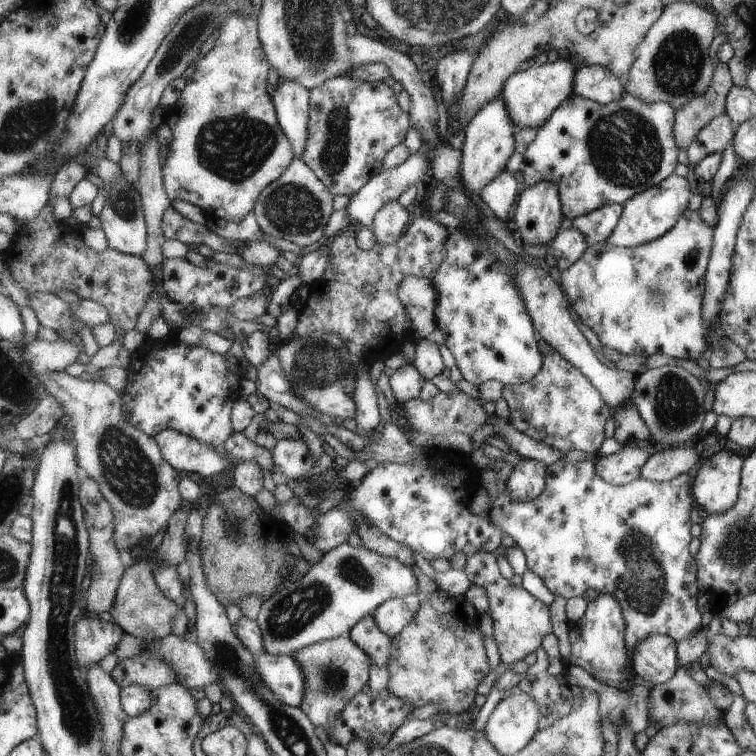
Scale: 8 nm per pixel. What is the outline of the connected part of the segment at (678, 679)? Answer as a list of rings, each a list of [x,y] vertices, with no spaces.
[[[691,664],[677,666],[672,678],[650,689],[649,725],[658,724],[663,727],[677,724],[677,722],[699,722],[699,724],[715,726],[723,721],[723,713],[716,708],[715,702],[709,697],[708,690],[690,677],[690,667]]]

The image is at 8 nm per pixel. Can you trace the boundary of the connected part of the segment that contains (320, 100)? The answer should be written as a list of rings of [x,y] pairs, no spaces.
[[[353,76],[331,78],[308,91],[310,136],[301,159],[331,195],[346,199],[382,172],[384,157],[404,140],[409,126],[409,116],[399,110],[395,94],[385,82],[357,80]]]

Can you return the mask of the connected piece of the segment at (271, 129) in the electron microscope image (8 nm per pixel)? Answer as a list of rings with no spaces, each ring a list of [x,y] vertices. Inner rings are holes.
[[[233,12],[221,18],[217,39],[202,58],[193,64],[194,71],[185,79],[185,88],[176,103],[164,110],[162,124],[171,129],[167,158],[163,160],[164,192],[174,204],[182,201],[199,208],[209,220],[221,219],[237,224],[253,211],[260,193],[279,178],[295,158],[295,150],[276,120],[276,110],[267,94],[267,62],[260,44],[257,20]]]

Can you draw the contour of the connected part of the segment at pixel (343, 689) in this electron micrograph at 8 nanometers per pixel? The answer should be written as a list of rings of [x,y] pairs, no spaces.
[[[347,635],[317,641],[290,656],[300,662],[306,677],[305,696],[298,708],[325,739],[324,731],[327,730],[329,722],[343,710],[345,702],[349,702],[349,698],[363,688],[367,680],[369,660],[365,652],[360,650]]]

